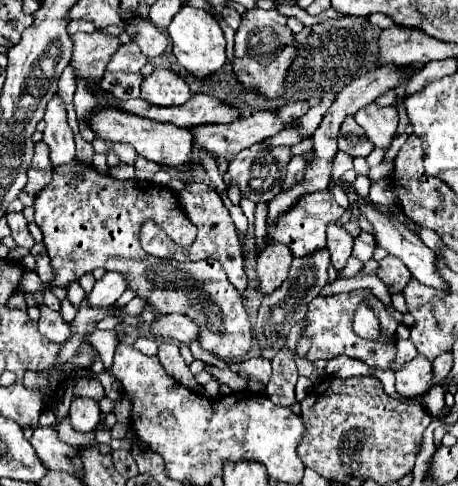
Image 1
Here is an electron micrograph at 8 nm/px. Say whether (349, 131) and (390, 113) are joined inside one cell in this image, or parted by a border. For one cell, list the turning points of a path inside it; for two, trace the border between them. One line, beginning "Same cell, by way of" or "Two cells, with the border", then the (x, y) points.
Two cells, with the border (353, 115), (354, 120), (356, 120), (356, 122), (361, 126), (361, 129), (364, 129), (365, 137), (368, 137), (368, 140), (373, 144), (373, 149)

